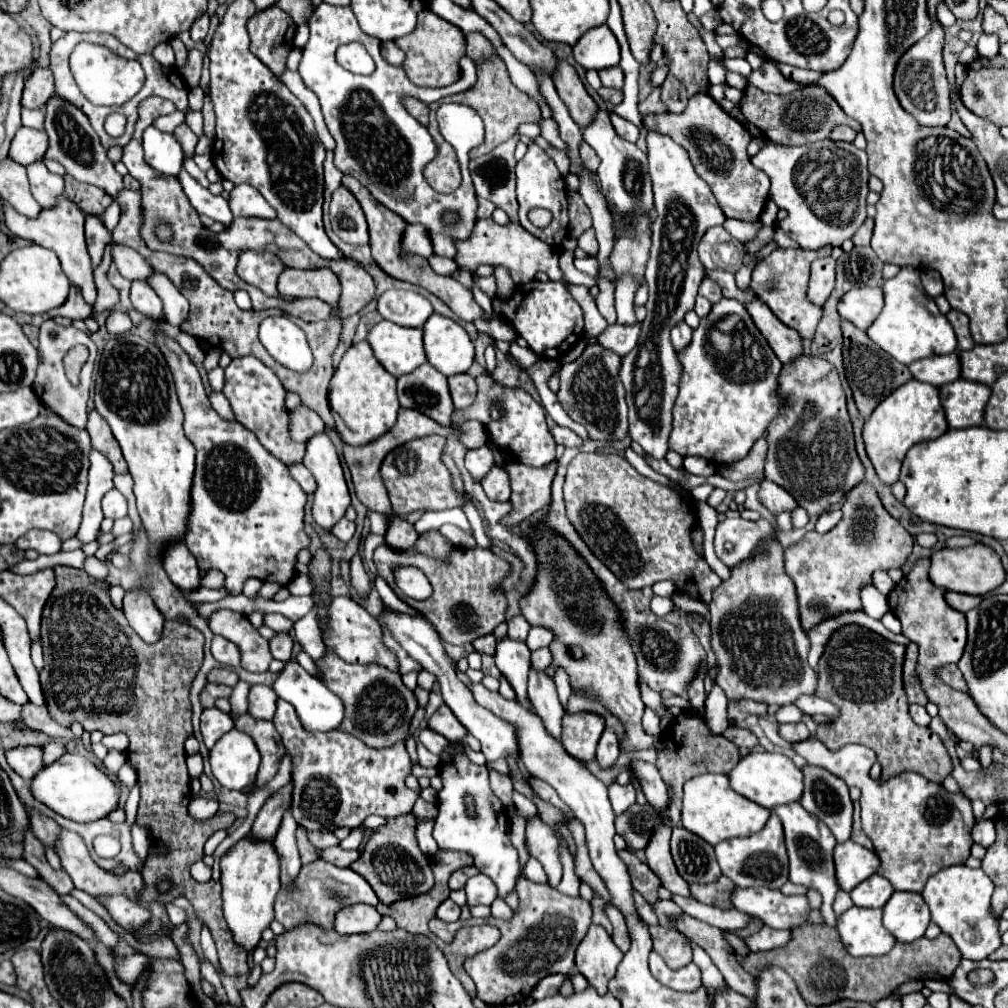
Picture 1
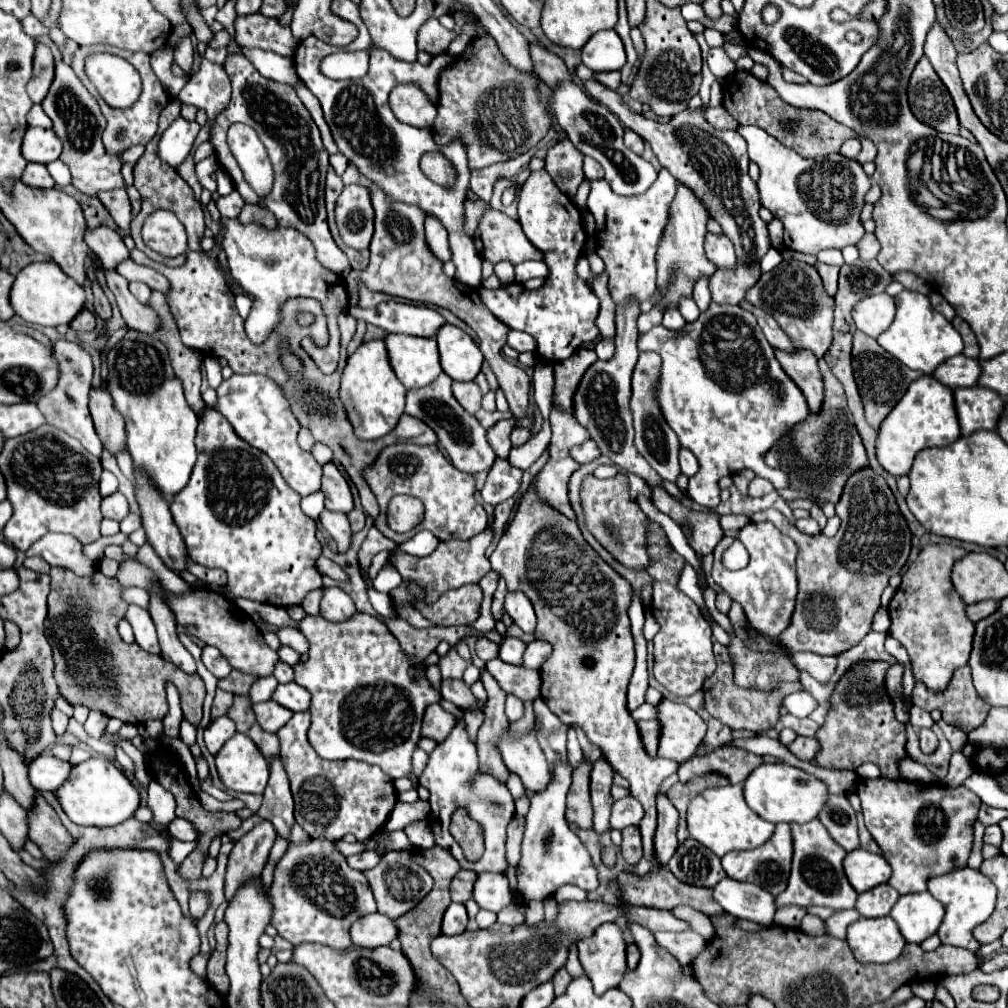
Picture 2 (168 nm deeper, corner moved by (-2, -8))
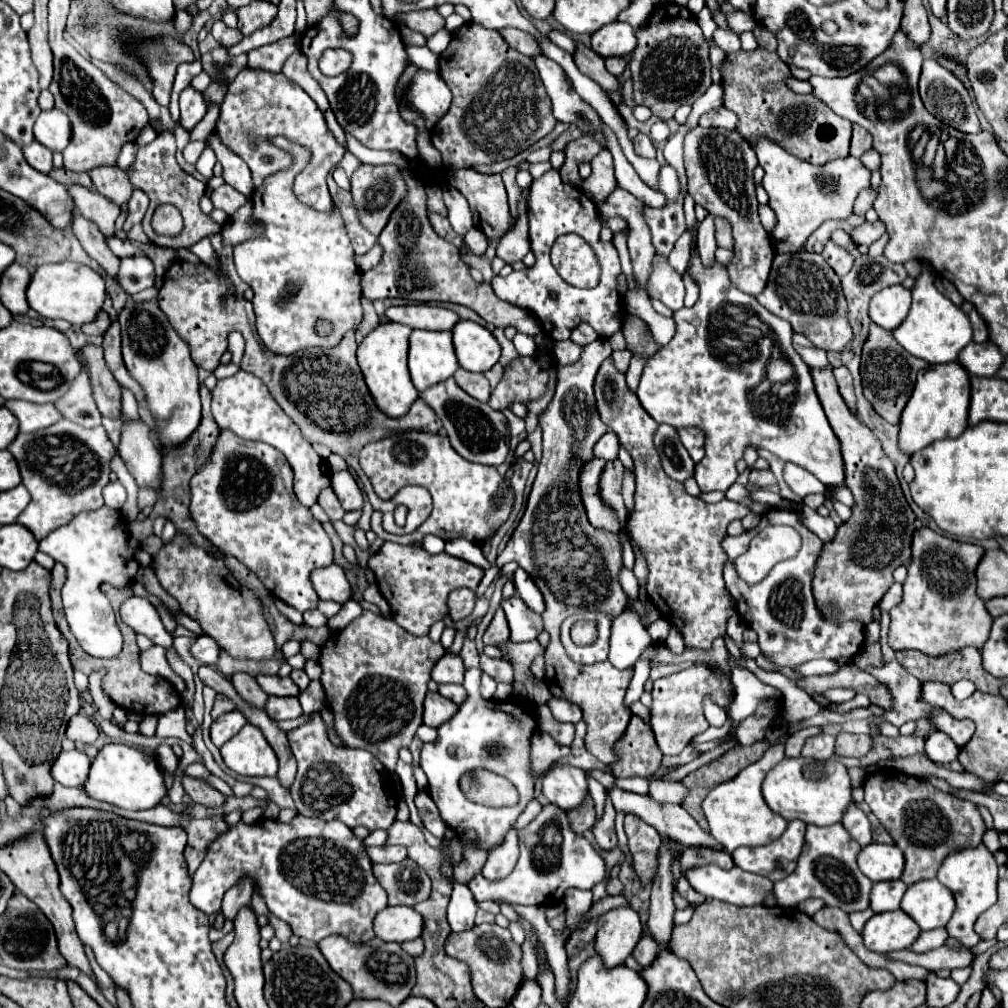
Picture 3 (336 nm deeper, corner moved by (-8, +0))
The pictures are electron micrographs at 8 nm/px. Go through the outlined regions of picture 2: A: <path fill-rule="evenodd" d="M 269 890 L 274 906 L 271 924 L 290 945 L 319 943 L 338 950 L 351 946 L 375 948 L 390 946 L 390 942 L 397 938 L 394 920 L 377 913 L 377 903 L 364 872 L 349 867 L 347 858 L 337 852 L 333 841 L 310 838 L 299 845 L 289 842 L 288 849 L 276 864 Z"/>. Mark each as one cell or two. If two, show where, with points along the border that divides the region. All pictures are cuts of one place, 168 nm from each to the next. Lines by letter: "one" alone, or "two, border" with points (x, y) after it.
A: two, border (376, 912), (360, 916), (349, 927), (348, 936), (353, 945)

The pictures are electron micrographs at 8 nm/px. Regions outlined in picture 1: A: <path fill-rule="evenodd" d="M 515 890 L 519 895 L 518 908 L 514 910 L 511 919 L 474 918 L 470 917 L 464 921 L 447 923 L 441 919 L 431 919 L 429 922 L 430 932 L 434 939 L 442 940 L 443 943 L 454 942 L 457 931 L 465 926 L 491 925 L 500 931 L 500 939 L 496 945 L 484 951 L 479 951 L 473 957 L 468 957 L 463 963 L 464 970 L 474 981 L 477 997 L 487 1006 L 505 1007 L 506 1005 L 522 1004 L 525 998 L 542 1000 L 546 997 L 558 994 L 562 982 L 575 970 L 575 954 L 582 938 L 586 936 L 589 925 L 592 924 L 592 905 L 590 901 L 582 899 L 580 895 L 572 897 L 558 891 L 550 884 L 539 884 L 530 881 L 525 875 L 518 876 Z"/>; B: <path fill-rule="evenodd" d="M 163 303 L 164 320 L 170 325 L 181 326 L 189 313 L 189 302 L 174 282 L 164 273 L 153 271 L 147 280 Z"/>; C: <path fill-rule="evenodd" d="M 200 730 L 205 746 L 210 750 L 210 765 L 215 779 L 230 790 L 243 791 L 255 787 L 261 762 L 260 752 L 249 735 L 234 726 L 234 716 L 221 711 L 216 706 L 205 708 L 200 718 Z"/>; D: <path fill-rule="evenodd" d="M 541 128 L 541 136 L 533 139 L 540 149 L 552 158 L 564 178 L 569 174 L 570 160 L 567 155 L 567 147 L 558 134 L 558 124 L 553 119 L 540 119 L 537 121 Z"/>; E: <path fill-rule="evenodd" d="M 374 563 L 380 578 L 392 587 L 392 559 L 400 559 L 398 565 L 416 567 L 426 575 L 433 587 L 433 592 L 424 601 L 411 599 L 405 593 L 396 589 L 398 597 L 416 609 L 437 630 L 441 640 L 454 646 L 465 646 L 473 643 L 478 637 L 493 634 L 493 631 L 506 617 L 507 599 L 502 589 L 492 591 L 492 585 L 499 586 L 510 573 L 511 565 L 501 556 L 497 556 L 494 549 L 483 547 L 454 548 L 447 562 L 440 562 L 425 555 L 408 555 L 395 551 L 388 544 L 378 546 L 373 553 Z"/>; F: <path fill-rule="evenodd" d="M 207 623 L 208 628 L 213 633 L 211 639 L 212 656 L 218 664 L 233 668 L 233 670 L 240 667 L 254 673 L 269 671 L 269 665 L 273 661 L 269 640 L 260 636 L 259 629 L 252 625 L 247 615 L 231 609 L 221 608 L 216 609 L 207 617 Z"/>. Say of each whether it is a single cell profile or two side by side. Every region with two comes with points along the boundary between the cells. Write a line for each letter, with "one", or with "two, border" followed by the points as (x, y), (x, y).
A: two, border (568, 975), (560, 972), (547, 974), (531, 989), (529, 997)
B: one
C: two, border (234, 728), (226, 732), (213, 745), (211, 750)
D: two, border (541, 137), (556, 148), (566, 152)
E: one
F: two, border (213, 635), (219, 634), (223, 636), (237, 648), (240, 666)

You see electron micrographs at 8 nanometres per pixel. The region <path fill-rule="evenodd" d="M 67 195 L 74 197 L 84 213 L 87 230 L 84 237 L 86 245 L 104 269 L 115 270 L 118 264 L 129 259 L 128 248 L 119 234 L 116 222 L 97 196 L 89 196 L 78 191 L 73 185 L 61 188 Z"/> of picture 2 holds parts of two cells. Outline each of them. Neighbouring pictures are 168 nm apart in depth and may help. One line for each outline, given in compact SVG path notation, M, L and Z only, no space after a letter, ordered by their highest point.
M73 185L61 188L67 195L74 197L84 213L87 230L92 231L97 227L111 227L117 229L116 222L110 216L110 212L104 207L97 196L89 196L78 191Z
M102 226L92 231L86 230L84 241L104 269L115 270L118 264L129 259L131 252L121 237L118 229Z

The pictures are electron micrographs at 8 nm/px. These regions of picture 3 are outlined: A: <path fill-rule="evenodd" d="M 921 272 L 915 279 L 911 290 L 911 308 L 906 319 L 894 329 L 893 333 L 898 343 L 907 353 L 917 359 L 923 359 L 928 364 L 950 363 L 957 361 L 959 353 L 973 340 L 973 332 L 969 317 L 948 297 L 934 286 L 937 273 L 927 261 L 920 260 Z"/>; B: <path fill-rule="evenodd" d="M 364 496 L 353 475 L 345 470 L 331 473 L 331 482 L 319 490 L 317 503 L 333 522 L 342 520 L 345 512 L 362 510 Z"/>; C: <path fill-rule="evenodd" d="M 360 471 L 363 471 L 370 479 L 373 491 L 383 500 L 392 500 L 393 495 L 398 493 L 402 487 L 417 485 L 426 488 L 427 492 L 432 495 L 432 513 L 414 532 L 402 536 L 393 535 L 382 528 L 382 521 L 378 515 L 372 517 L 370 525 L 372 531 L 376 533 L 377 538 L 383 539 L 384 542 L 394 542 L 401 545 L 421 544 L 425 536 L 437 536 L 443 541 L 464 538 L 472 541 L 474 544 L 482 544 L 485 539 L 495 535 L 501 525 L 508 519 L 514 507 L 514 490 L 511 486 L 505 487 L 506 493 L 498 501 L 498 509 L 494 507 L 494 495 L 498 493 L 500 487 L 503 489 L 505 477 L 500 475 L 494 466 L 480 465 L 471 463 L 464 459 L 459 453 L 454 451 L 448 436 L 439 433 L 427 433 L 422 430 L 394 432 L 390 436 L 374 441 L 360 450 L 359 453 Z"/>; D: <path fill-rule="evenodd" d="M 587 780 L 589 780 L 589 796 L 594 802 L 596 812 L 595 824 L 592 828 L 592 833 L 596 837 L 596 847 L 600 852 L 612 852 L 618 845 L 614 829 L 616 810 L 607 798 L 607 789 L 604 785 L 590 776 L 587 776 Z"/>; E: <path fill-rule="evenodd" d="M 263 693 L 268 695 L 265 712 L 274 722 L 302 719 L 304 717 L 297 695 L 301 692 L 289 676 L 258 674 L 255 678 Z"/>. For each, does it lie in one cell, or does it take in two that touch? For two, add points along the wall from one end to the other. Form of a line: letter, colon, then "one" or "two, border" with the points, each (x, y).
A: one
B: two, border (331, 483), (331, 489), (344, 512)
C: one
D: two, border (607, 798), (604, 803), (603, 814), (595, 822)
E: two, border (269, 696), (283, 696), (296, 696)

